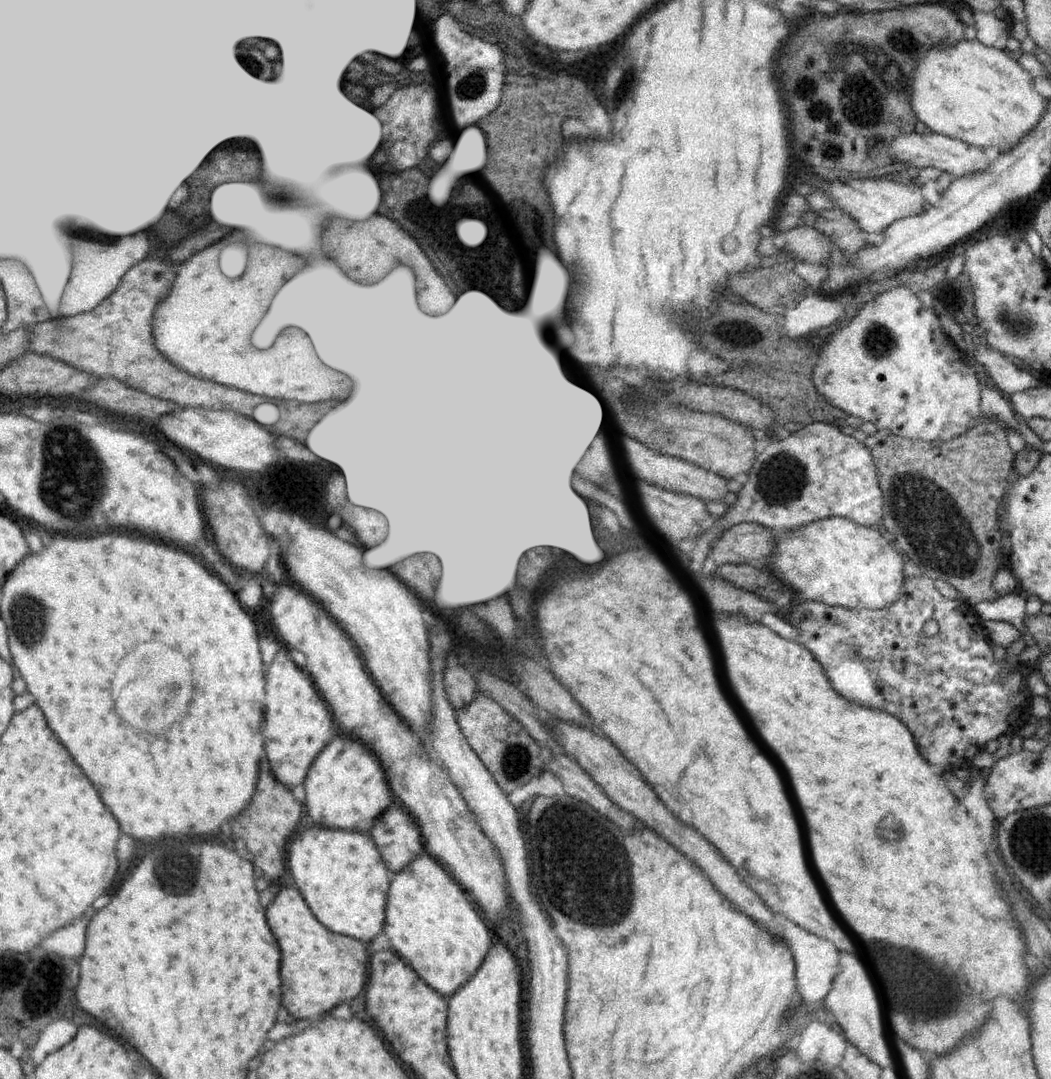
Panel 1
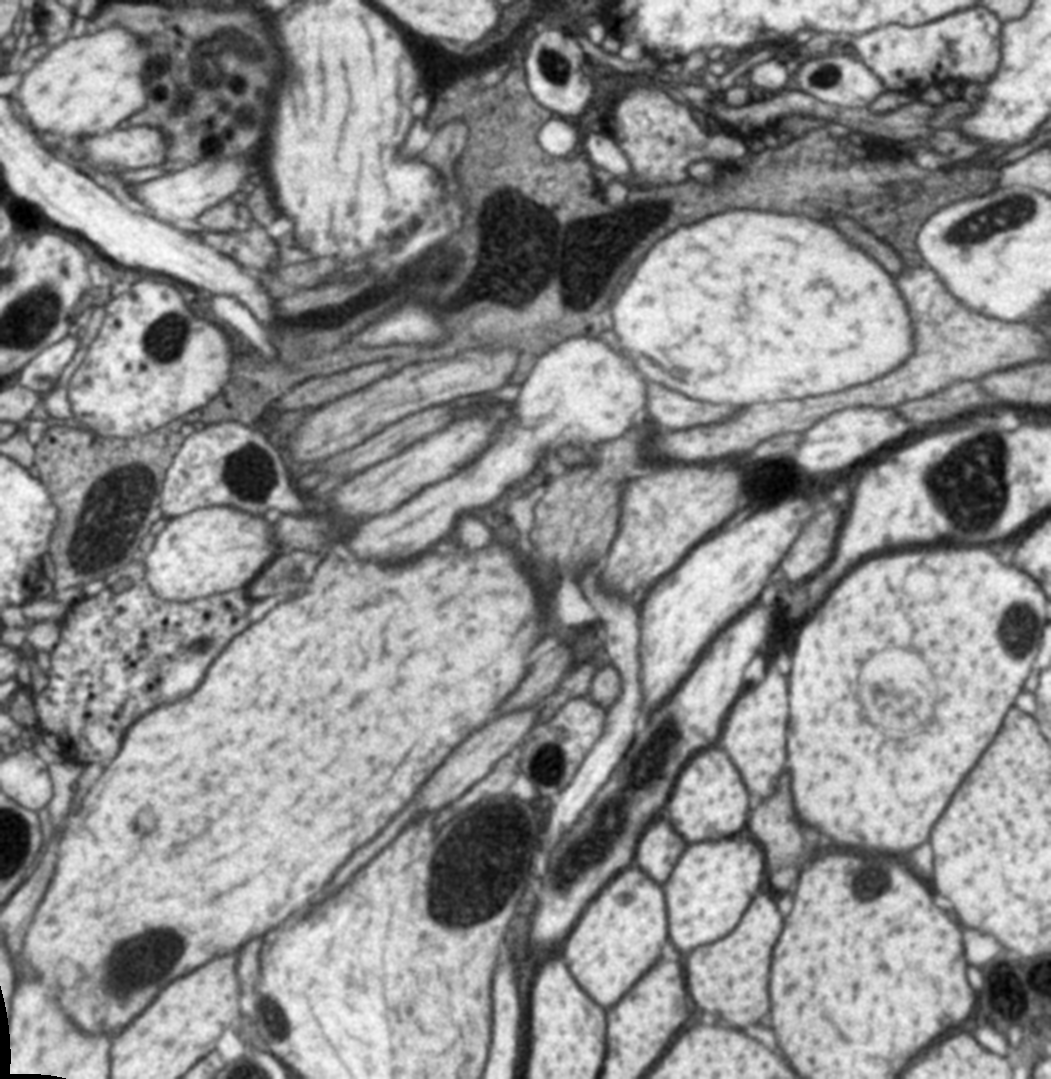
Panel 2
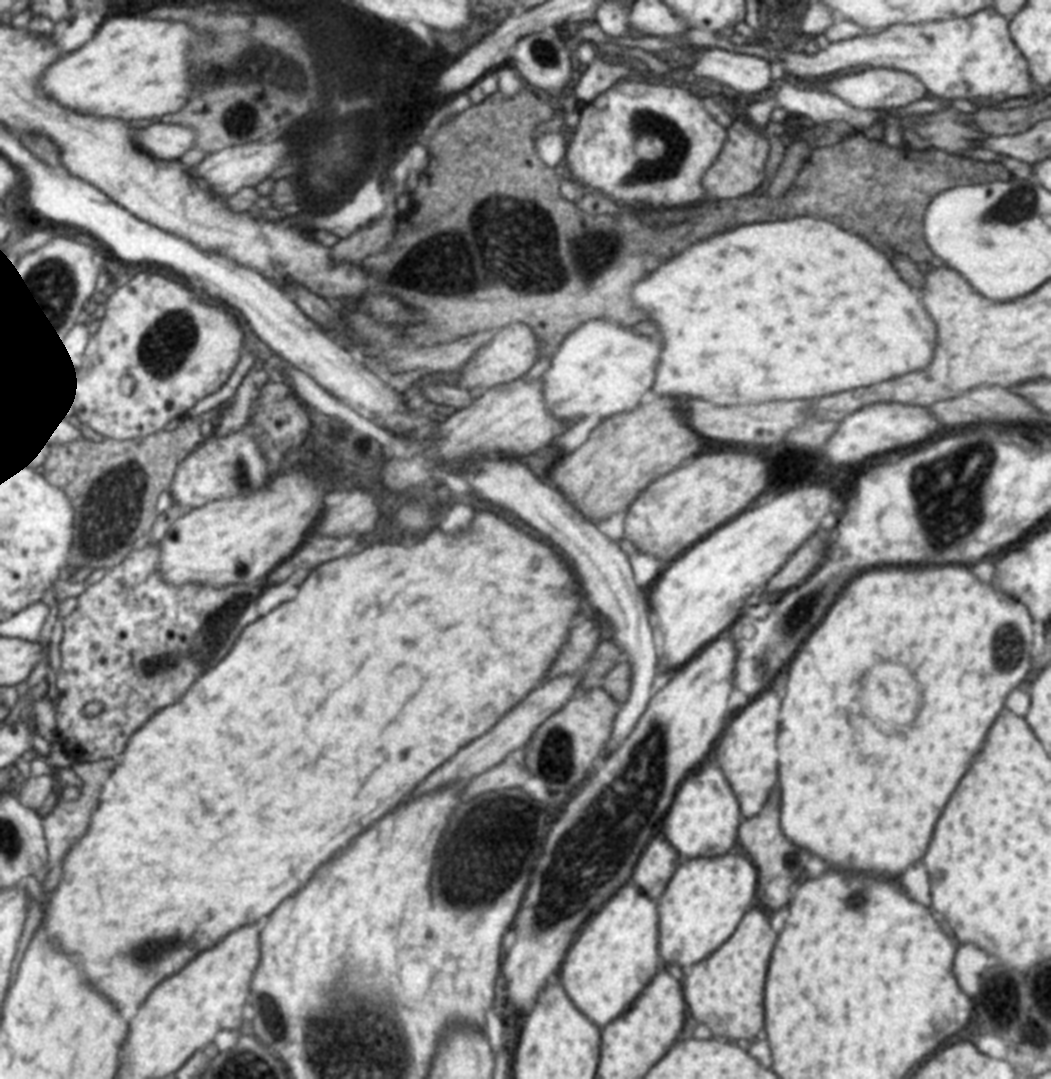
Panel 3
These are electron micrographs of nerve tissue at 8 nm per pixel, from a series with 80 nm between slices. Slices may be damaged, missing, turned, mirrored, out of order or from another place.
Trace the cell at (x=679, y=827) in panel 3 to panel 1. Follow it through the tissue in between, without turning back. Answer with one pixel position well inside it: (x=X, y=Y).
(x=344, y=791)

